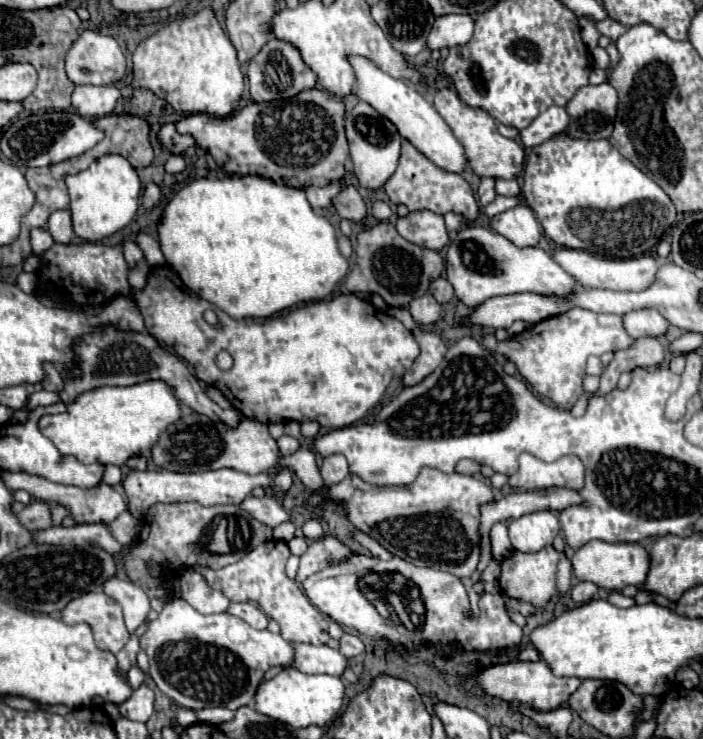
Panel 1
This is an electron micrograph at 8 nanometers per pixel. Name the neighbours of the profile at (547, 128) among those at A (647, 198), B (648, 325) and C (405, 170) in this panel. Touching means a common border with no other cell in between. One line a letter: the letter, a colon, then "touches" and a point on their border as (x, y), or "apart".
A: touches (545, 140)
B: apart
C: apart

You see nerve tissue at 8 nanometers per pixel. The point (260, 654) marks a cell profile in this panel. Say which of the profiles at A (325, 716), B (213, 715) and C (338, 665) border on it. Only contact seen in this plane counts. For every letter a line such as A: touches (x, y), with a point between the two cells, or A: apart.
A: touches (255, 692)
B: touches (216, 706)
C: touches (295, 654)

